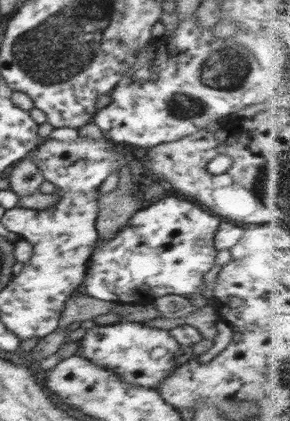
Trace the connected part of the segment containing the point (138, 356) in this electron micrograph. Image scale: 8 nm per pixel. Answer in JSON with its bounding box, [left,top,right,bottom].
[75,322,179,388]

